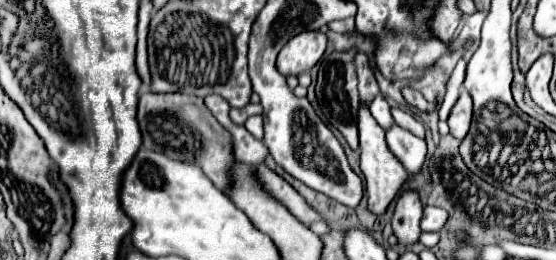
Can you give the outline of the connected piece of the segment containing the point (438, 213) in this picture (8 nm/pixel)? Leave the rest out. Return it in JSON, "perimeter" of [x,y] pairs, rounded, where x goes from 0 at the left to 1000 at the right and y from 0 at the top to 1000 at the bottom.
{"perimeter":[[[763,792],[763,831],[759,831],[759,885],[763,892],[788,892],[799,854],[802,854],[806,823],[795,800],[781,800],[781,792]]]}

